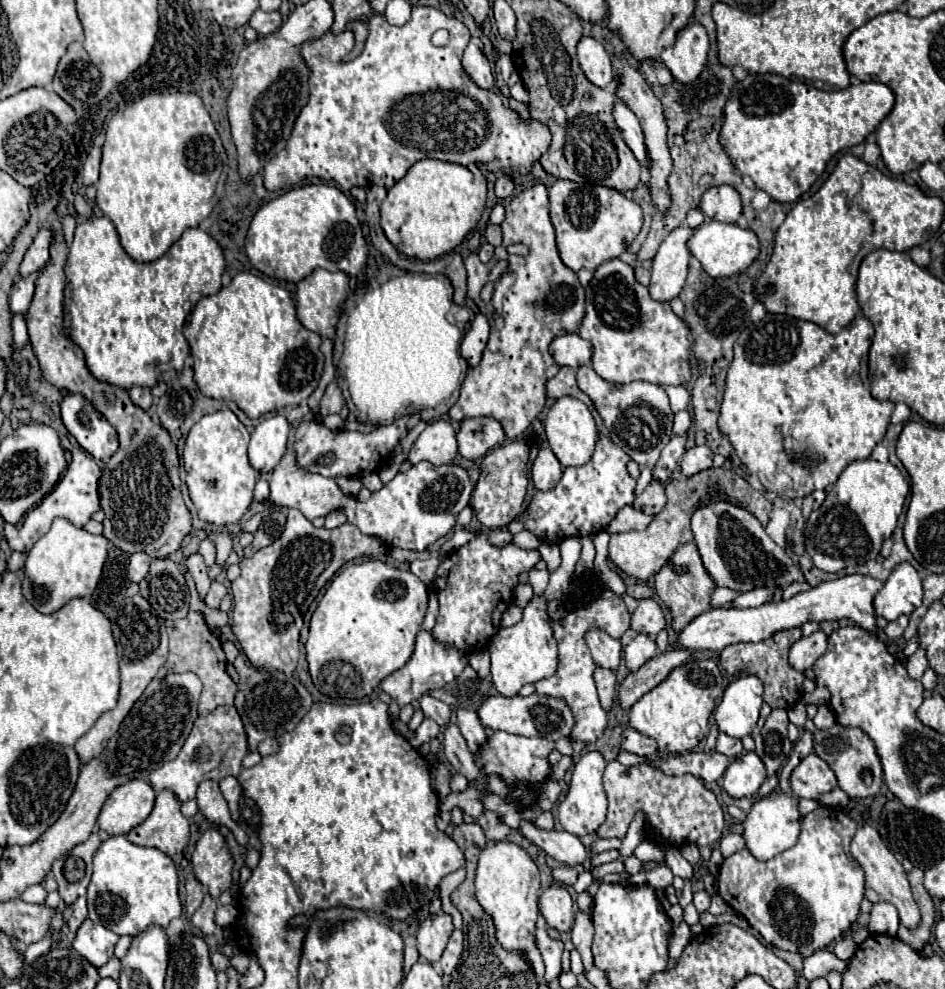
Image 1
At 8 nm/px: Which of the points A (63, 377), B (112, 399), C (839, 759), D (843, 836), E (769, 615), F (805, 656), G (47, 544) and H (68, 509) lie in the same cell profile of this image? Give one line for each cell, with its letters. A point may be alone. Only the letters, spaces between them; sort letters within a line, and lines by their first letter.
A B
C
D
E
F
G
H

